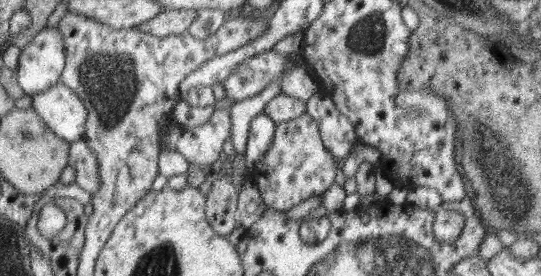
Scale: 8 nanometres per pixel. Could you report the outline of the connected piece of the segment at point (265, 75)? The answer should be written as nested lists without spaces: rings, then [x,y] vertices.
[[[269,49],[250,57],[236,67],[223,83],[226,98],[238,102],[261,93],[267,84],[286,71],[292,63],[290,56]]]

